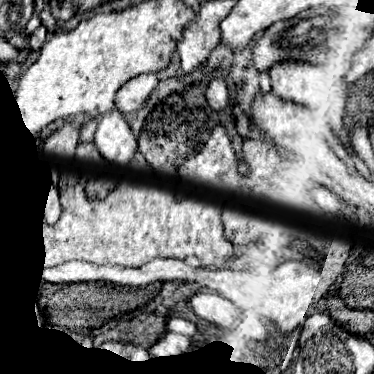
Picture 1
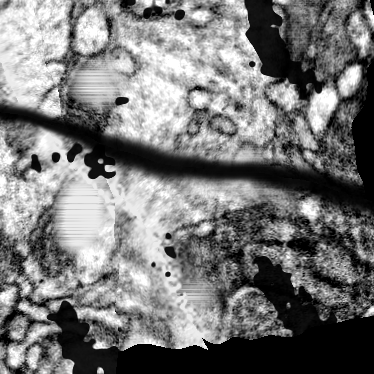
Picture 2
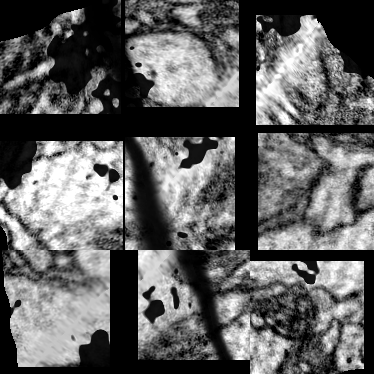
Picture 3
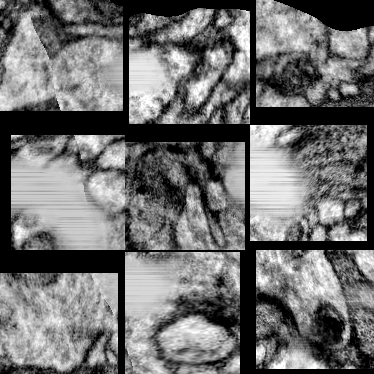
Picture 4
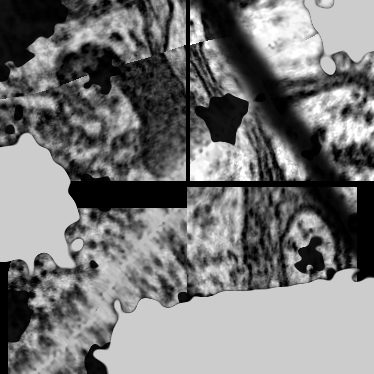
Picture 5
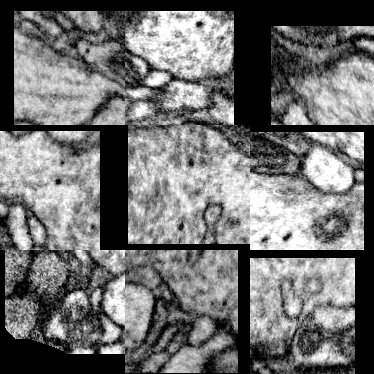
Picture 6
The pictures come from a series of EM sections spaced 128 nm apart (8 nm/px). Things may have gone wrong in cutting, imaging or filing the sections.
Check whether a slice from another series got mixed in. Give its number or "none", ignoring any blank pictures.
5

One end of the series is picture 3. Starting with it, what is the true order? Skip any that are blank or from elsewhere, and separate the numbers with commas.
3, 6, 2, 1, 4

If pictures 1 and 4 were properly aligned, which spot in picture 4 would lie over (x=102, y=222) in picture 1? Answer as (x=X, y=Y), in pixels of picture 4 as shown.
(x=39, y=310)

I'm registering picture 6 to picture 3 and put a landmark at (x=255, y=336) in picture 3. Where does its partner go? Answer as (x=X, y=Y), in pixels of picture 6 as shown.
(x=172, y=66)

